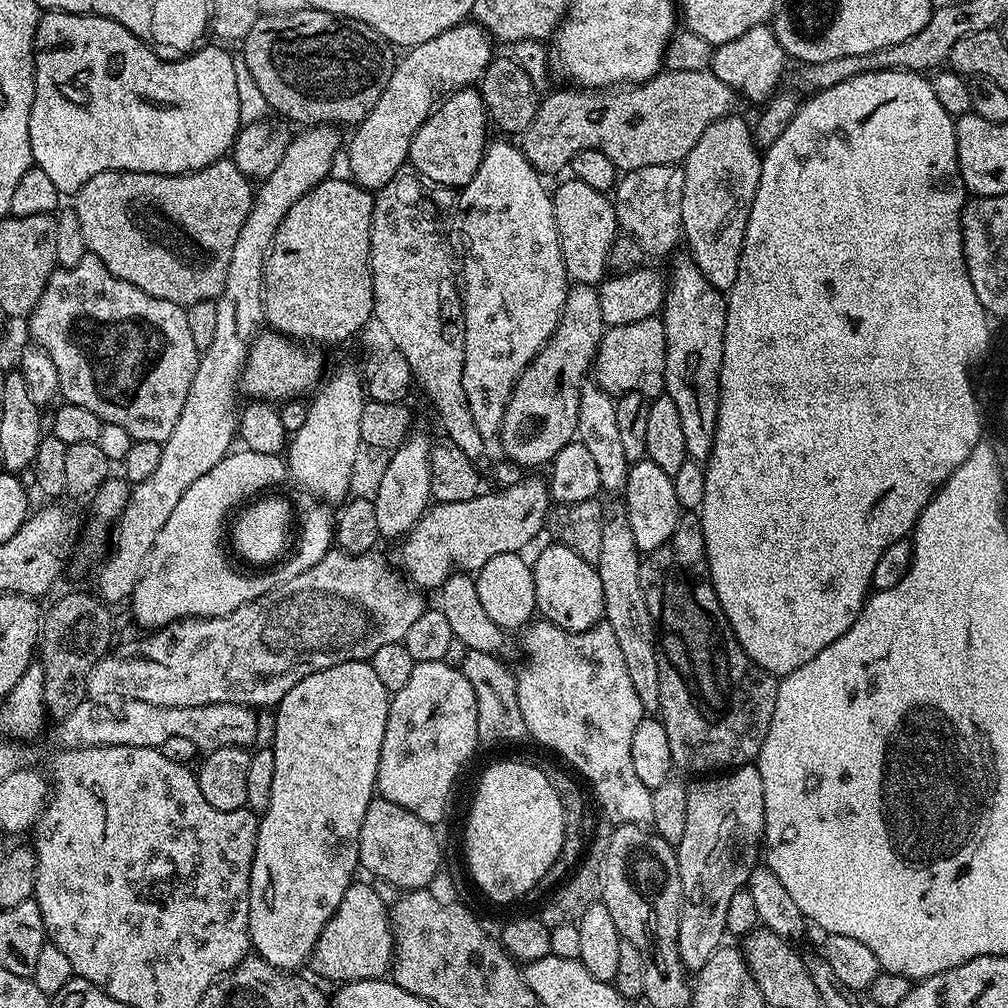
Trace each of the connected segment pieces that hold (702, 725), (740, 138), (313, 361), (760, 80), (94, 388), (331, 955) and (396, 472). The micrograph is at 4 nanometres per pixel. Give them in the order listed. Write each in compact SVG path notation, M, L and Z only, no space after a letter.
M685 511L679 522L674 526L674 534L662 546L658 546L653 552L647 553L643 557L640 566L640 585L646 598L646 606L650 610L652 624L656 627L656 653L658 654L658 682L660 683L660 710L666 726L666 735L670 737L670 754L672 763L677 769L685 768L688 772L700 772L696 774L712 774L717 770L731 770L742 768L745 764L751 764L757 759L762 750L762 742L766 742L766 734L770 730L770 718L774 718L774 702L778 698L777 677L771 672L762 670L742 650L734 630L728 625L726 614L718 602L718 594L712 585L712 578L708 575L708 559L706 558L706 546L704 545L704 535L700 525L699 515L695 511Z
M737 114L715 120L694 142L694 150L682 162L683 239L688 240L690 259L715 288L727 290L738 278L738 262L746 238L750 206L760 185L761 153L756 147L749 121Z
M264 330L257 335L250 347L248 347L248 360L244 364L244 372L240 375L239 391L264 402L287 402L303 397L303 392L311 393L321 383L320 371L324 368L324 360L316 352L307 352L303 343L297 342L289 337L281 336L279 332Z
M763 23L746 30L746 34L738 34L738 38L730 38L730 42L715 45L710 71L743 99L745 96L748 100L764 102L781 87L784 63L786 57L775 32Z
M89 254L82 258L82 262L78 262L78 266L57 267L52 277L46 282L46 290L42 290L42 298L38 298L34 310L27 316L26 324L28 324L29 334L32 335L31 339L50 354L50 358L58 370L59 395L64 396L63 399L67 403L74 406L86 406L86 410L98 414L98 418L105 424L122 426L122 430L126 430L126 434L130 434L133 441L149 440L163 444L170 438L170 433L174 431L174 422L178 422L178 414L182 414L182 406L186 406L186 394L190 394L190 382L194 382L194 370L200 360L200 353L196 351L194 338L190 334L190 326L186 322L185 305L154 298L140 290L138 286L125 280L119 280L114 274L110 274L110 270L106 270L106 266L101 260Z
M354 882L348 887L346 894L342 894L342 902L330 918L330 922L326 922L312 951L310 968L313 968L324 980L340 980L336 982L378 980L389 975L392 967L392 953L395 950L396 943L392 937L392 917L389 905L382 898L378 898L375 887L371 883Z
M409 435L408 439L391 453L388 465L376 484L376 496L371 497L374 514L378 517L381 537L404 538L430 507L430 440L424 436Z

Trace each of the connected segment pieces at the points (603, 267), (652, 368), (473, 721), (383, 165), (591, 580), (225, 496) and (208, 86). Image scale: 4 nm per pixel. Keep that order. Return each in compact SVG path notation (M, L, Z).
M568 178L551 193L554 222L562 250L562 262L568 271L569 281L577 284L599 285L608 272L610 246L616 241L616 205L605 193L586 186L586 182Z
M651 316L642 322L630 322L626 326L611 326L600 339L594 357L594 380L603 392L619 398L627 392L637 392L655 398L664 392L664 371L666 370L666 334L663 319Z
M442 660L416 663L406 686L390 696L386 734L382 738L382 754L376 775L379 795L390 802L398 802L398 806L410 810L410 814L418 814L418 818L428 824L439 825L439 820L448 808L456 775L463 770L464 763L471 758L476 744L480 743L478 702L474 702L474 689L470 682L466 682L463 672L459 668L444 664Z
M465 22L454 26L450 30L446 30L442 34L438 34L438 38L430 38L430 42L422 42L418 46L407 49L403 53L404 56L395 61L392 73L390 74L390 82L386 82L386 90L382 90L382 94L378 94L378 102L370 110L370 114L366 114L366 118L361 120L359 124L355 125L354 131L356 132L352 136L352 141L347 141L346 152L348 148L348 168L352 173L350 173L351 179L355 183L359 184L362 188L367 188L369 192L375 194L380 191L380 189L386 186L386 182L390 182L390 178L394 178L394 174L398 174L401 170L408 164L408 155L410 154L410 142L414 138L414 134L422 126L422 122L426 122L426 118L432 115L437 104L440 103L444 97L449 96L451 92L457 92L460 88L466 88L475 85L480 79L480 75L486 70L486 66L492 61L494 55L493 41L490 39L487 32L480 27L479 24L475 22Z
M548 542L531 565L536 612L543 619L567 632L585 632L604 620L602 578L598 578L594 564L578 558L565 544Z
M233 450L233 451L229 452L228 455L226 455L222 458L222 462L218 462L218 466L213 466L206 474L202 474L202 478L198 478L198 482L193 482L190 485L190 490L186 490L186 494L182 494L182 499L178 502L178 506L174 506L174 510L170 514L170 519L168 521L166 521L166 526L162 526L162 530L158 530L158 538L154 538L154 546L150 550L150 554L148 555L148 560L144 564L144 571L140 573L140 581L138 581L138 583L136 583L136 585L134 586L134 590L132 591L132 595L130 597L130 605L132 604L132 612L134 615L136 615L136 620L138 623L145 624L146 627L152 628L152 629L148 629L148 630L159 630L169 624L175 624L177 620L187 620L189 618L207 618L209 616L225 616L226 614L230 614L234 610L238 610L238 606L242 606L243 604L245 604L246 602L250 602L251 600L256 600L256 599L258 599L259 596L261 596L262 594L266 594L272 588L277 588L277 586L279 586L283 580L289 580L290 578L294 578L294 574L302 574L302 570L306 570L310 566L314 566L316 563L319 562L319 560L322 559L322 557L324 557L324 555L326 555L330 551L330 549L333 547L333 544L334 544L334 516L333 516L333 513L330 514L330 513L326 512L328 510L325 507L319 506L320 508L312 508L309 510L308 513L305 514L304 529L302 529L300 532L300 545L297 546L296 553L294 553L293 556L290 557L289 560L286 561L285 564L282 565L281 568L277 570L277 572L272 572L269 574L269 576L247 576L246 573L239 572L238 569L232 568L231 562L228 561L227 554L224 553L224 542L225 542L225 546L226 546L226 524L225 524L225 528L224 528L224 519L227 518L228 511L230 511L231 508L235 506L235 504L238 504L237 506L243 505L245 503L245 501L247 501L249 498L255 497L257 494L263 493L265 490L268 490L268 489L263 490L263 488L268 488L271 486L271 484L278 483L279 480L283 478L283 476L286 476L286 460L283 455L275 456L274 454L258 454L257 452L249 452L247 450Z
M48 10L41 15L38 22L38 30L36 31L36 53L34 54L34 66L36 67L36 85L34 86L34 106L30 110L30 150L32 151L32 163L35 167L42 170L42 174L50 177L50 182L54 182L54 186L58 186L58 190L62 194L75 194L80 187L86 182L90 182L90 178L94 178L94 174L102 174L103 172L149 172L150 174L162 174L163 176L177 176L183 172L197 172L206 166L210 166L216 160L223 160L229 155L230 149L236 134L240 131L242 125L239 118L239 102L237 83L234 74L234 62L232 61L233 53L227 52L227 47L216 46L220 48L204 48L205 46L197 47L196 51L183 56L180 60L163 60L157 52L153 52L148 45L143 44L141 40L134 34L130 34L130 30L126 30L126 26L122 26L116 20L111 20L108 16L90 16L79 12L58 12Z

